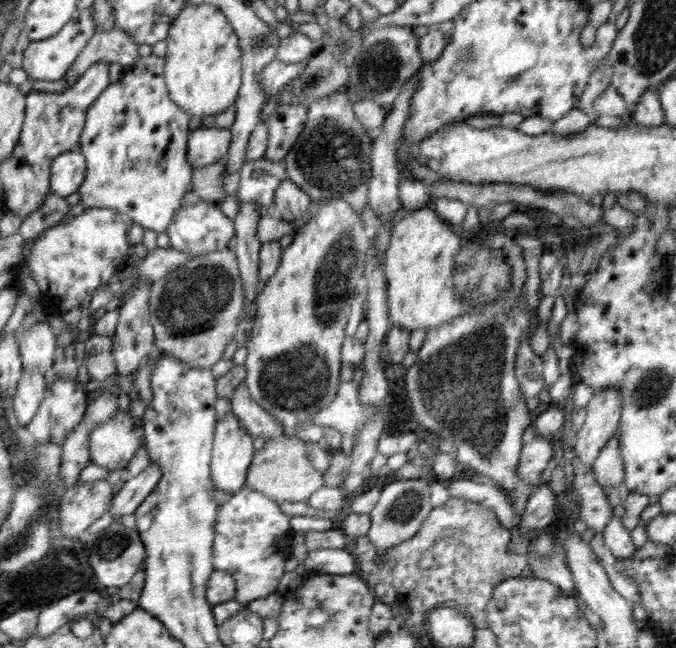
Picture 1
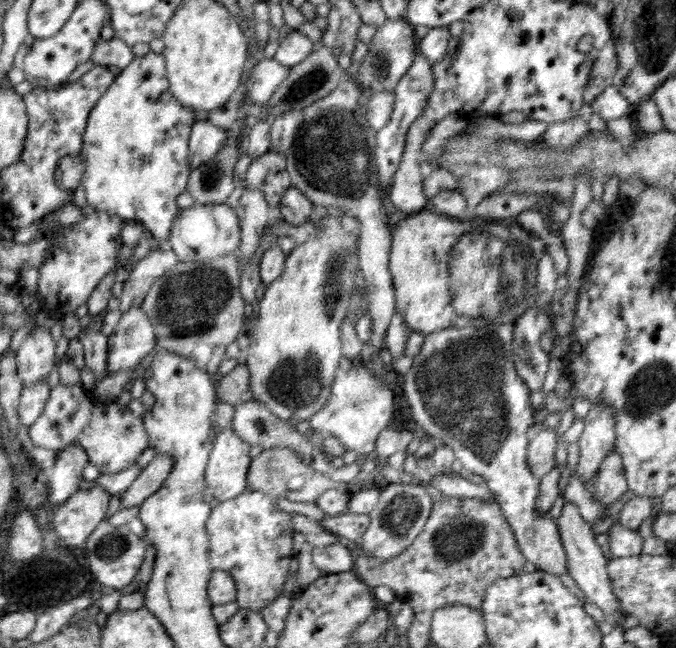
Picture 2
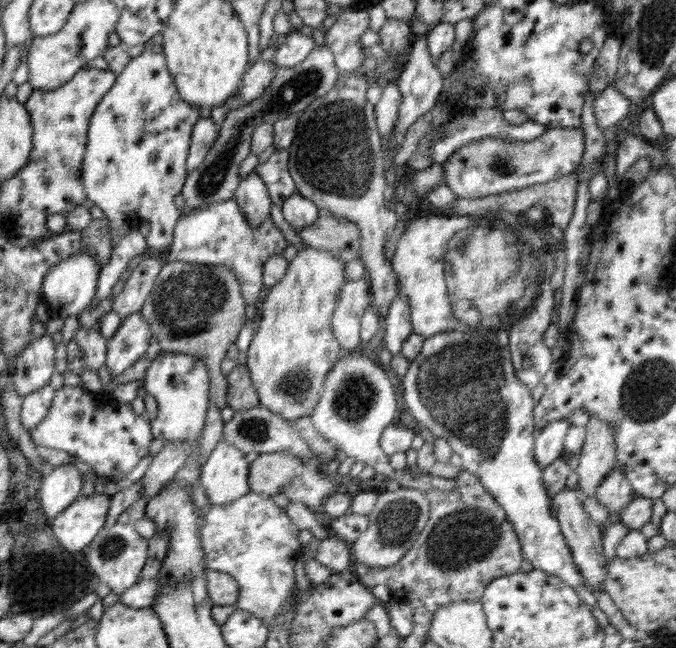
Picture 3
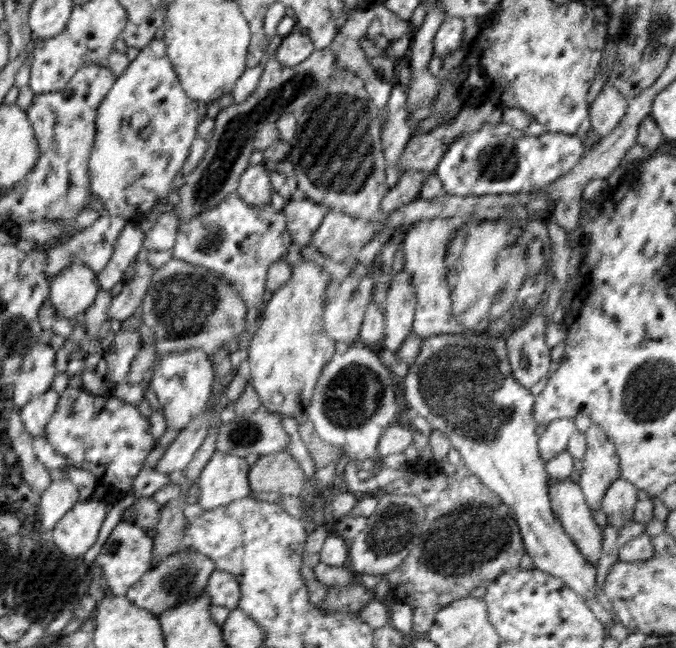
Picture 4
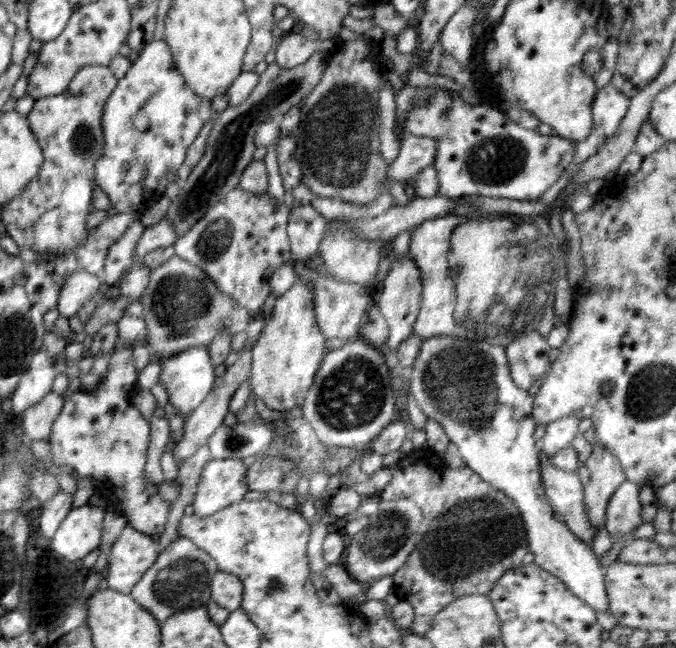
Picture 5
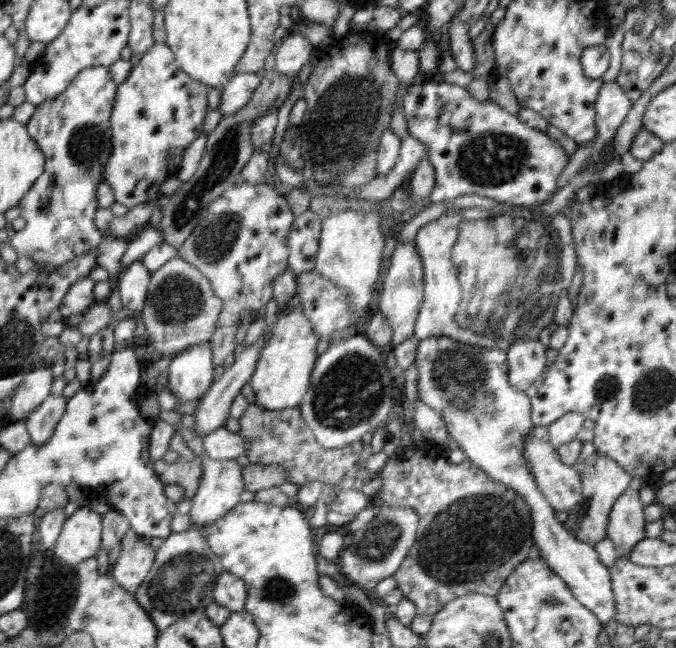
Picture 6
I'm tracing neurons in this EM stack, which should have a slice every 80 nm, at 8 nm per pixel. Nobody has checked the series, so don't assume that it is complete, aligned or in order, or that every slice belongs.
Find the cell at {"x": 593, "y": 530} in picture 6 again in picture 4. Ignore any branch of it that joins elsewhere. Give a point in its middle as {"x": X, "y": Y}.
{"x": 600, "y": 467}

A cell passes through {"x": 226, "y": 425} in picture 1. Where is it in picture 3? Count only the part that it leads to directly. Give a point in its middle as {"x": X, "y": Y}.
{"x": 226, "y": 478}

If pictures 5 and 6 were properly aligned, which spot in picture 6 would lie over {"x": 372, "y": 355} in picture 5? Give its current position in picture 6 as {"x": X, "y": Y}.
{"x": 372, "y": 355}

